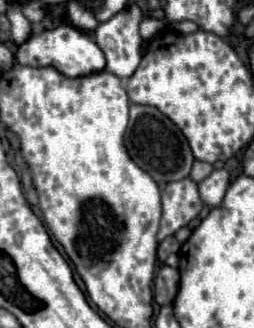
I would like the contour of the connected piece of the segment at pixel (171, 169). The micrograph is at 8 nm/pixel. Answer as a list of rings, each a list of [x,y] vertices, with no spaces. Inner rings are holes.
[[[132,105],[130,107],[130,123],[126,129],[126,147],[130,157],[140,165],[146,173],[150,173],[158,183],[170,183],[188,177],[192,167],[192,151],[188,149],[188,141],[180,133],[180,141],[176,137],[176,125],[164,117],[156,107],[144,107],[144,105]]]

